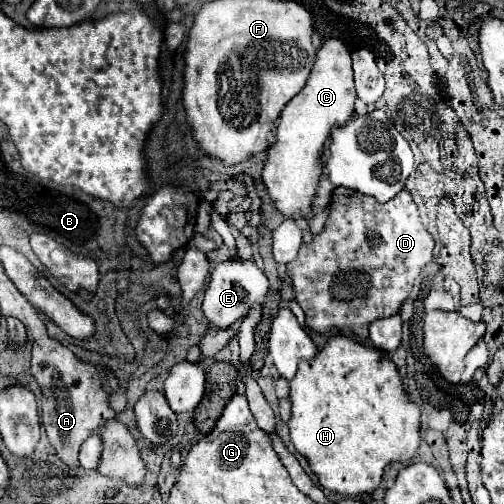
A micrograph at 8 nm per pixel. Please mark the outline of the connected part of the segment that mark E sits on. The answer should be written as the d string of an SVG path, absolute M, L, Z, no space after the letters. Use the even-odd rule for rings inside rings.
M227 259L227 261L219 263L215 267L215 271L211 273L211 281L209 281L209 287L205 291L205 301L203 301L203 313L207 315L211 325L215 325L219 329L235 327L249 313L249 305L263 303L267 291L269 291L267 277L253 261ZM255 271L257 271L257 275L255 275Z

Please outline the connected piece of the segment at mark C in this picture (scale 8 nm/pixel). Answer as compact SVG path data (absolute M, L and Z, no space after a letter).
M327 39L317 51L317 61L311 69L307 85L283 109L275 131L275 143L267 149L265 167L261 171L261 179L263 185L267 187L267 195L271 197L273 207L287 219L309 215L317 193L319 177L323 173L321 171L323 145L335 127L343 127L353 117L355 99L357 95L353 85L351 55L343 41Z

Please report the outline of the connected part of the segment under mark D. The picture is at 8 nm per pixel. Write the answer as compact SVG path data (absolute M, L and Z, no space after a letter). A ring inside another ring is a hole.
M337 187L331 197L325 231L315 235L309 245L301 245L297 259L287 265L297 303L305 313L307 327L317 333L337 329L343 333L353 333L357 339L365 341L367 329L375 319L399 313L403 301L413 287L413 281L417 279L421 269L433 259L433 247L435 241L431 233L421 225L417 205L413 203L407 189L403 189L389 203L381 205L369 195Z

